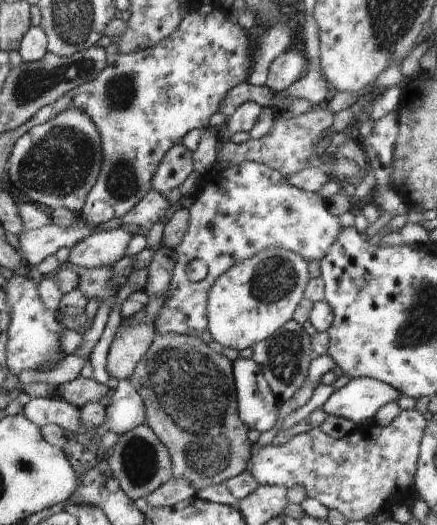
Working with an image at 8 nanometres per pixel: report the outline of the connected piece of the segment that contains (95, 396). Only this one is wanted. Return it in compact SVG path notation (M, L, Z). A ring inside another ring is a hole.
M83 375L71 383L60 385L57 389L68 402L80 408L88 403L101 401L101 398L109 393L106 384L99 383L94 378L85 378Z

